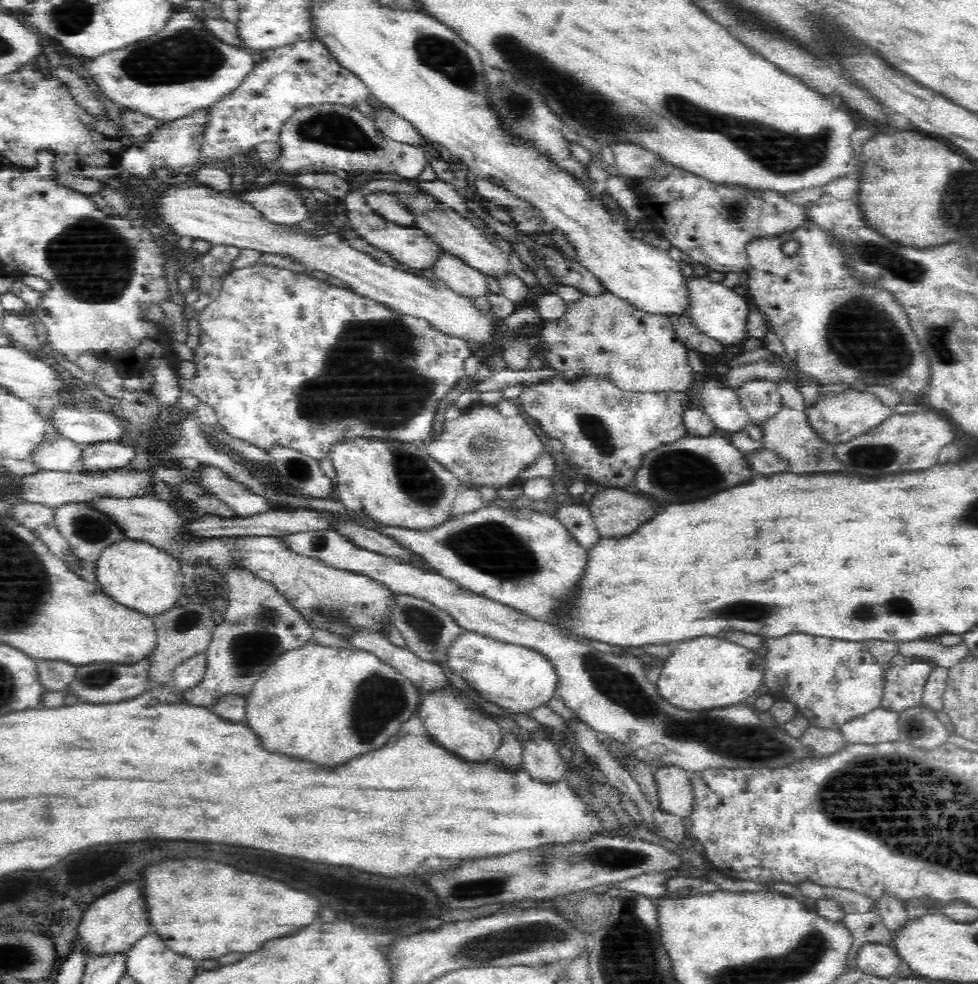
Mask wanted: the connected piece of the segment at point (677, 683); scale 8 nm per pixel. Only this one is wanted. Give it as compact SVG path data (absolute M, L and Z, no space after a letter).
M698 639L689 643L676 644L671 656L661 666L661 676L655 682L655 686L662 702L674 707L674 710L704 712L750 702L764 674L765 661L762 653L750 651L742 645L727 642L725 639Z

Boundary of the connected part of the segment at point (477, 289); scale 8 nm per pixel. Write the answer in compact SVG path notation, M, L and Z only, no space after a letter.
M446 253L442 260L432 269L432 274L441 284L444 284L456 294L474 300L486 298L491 292L488 289L486 275L467 267L460 260L450 257Z

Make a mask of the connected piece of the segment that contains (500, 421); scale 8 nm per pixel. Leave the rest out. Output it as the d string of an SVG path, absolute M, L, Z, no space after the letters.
M475 405L470 410L463 411L463 414L460 415L457 419L448 419L443 424L443 431L441 434L435 436L435 441L433 443L427 444L426 446L418 445L418 447L424 447L429 456L432 456L434 459L441 462L444 466L447 466L464 484L465 487L474 484L486 484L492 486L494 489L502 488L503 485L511 484L514 481L514 476L518 474L522 468L528 466L530 463L534 462L538 456L542 454L542 452L547 450L547 446L545 445L544 439L537 435L535 431L530 429L530 426L526 423L523 417L517 416L508 418L501 413L501 410L498 406L494 405Z

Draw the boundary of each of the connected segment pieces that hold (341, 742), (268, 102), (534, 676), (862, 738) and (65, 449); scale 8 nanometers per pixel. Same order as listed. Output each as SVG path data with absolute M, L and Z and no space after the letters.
M315 644L290 651L276 659L255 680L253 691L244 699L243 722L258 736L262 750L316 764L322 770L332 770L366 752L376 752L384 748L384 740L386 744L392 744L395 738L390 736L395 736L420 702L418 691L410 685L410 681L380 663L374 655L360 650L327 648Z
M316 39L274 49L272 56L254 62L242 82L214 104L213 119L202 143L201 155L219 161L250 154L255 144L277 142L281 126L300 106L337 102L350 107L364 101L366 94L369 94L366 87L338 66Z
M466 631L449 648L449 660L449 670L464 678L482 700L510 714L528 714L530 710L544 706L556 693L557 679L549 662L524 647L499 643Z
M878 707L872 712L846 720L835 730L844 738L846 745L894 743L899 738L899 716L897 712Z
M62 437L44 439L36 444L28 460L42 470L75 471L80 461L79 444Z

